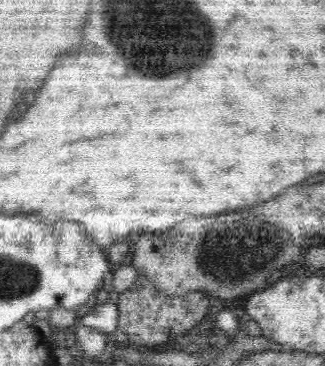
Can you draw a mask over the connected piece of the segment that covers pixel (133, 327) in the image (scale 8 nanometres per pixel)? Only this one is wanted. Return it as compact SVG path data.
M138 280L130 290L120 295L117 304L119 312L117 330L127 333L127 339L143 348L150 348L162 344L169 337L175 337L201 321L211 305L211 299L205 292L190 292L188 295L173 296L157 290L153 282Z

